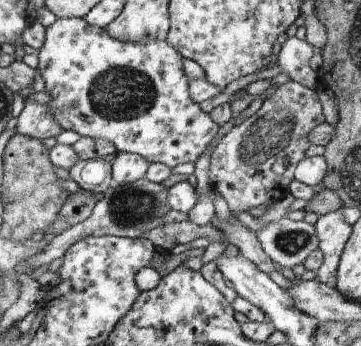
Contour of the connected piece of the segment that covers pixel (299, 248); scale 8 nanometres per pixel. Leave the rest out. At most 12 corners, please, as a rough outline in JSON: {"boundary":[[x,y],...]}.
{"boundary":[[283,216],[258,231],[270,258],[290,269],[320,246],[316,226]]}

